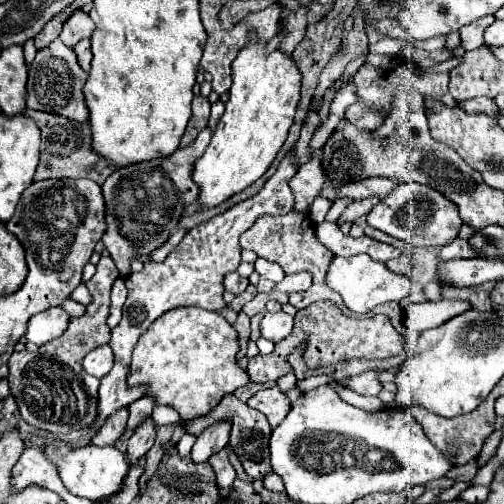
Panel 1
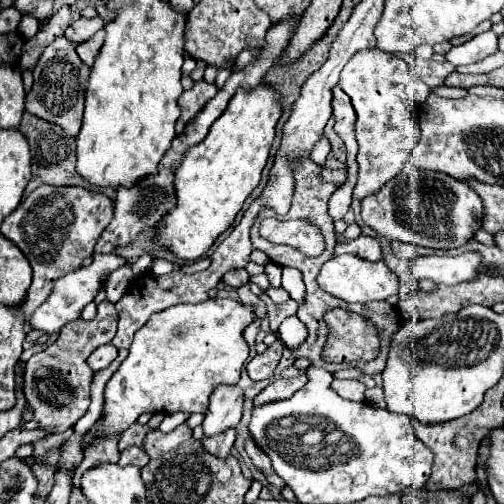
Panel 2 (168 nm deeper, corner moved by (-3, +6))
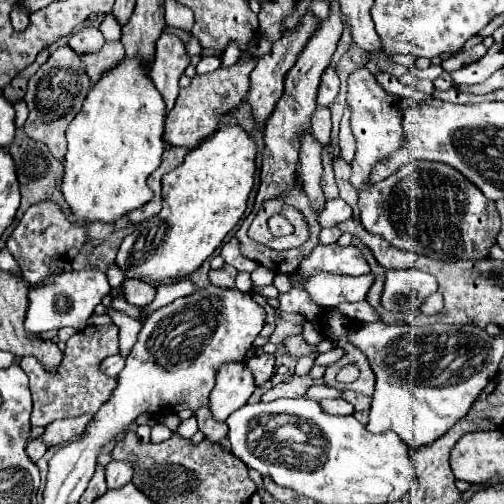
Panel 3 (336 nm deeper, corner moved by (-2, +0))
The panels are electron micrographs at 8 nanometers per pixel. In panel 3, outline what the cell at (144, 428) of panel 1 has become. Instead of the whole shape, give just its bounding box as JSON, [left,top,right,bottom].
[106,461,134,489]

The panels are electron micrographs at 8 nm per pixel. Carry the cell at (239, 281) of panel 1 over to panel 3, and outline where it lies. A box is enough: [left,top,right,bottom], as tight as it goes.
[208,265,238,289]

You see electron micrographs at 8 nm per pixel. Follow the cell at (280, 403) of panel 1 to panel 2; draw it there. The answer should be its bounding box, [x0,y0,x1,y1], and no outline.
[253,375,307,405]

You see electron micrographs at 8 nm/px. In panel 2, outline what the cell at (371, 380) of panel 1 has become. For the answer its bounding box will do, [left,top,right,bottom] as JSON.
[331,381,365,401]

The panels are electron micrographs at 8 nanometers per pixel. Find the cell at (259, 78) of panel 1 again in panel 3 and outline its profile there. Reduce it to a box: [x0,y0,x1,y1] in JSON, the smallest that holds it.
[116,123,258,283]

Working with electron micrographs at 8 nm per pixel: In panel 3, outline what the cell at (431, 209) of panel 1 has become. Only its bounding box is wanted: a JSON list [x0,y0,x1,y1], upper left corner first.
[358,161,500,261]

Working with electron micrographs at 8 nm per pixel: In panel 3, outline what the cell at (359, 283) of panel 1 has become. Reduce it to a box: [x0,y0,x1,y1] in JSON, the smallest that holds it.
[306,271,374,309]

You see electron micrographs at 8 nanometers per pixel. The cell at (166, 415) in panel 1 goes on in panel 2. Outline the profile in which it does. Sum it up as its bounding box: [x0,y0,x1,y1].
[159,413,189,433]

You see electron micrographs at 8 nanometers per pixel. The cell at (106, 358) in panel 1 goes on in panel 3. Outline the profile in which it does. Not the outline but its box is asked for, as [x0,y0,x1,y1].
[100,355,124,377]

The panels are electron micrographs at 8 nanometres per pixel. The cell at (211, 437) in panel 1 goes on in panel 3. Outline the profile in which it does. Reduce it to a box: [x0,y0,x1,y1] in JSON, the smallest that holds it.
[208,361,254,423]

